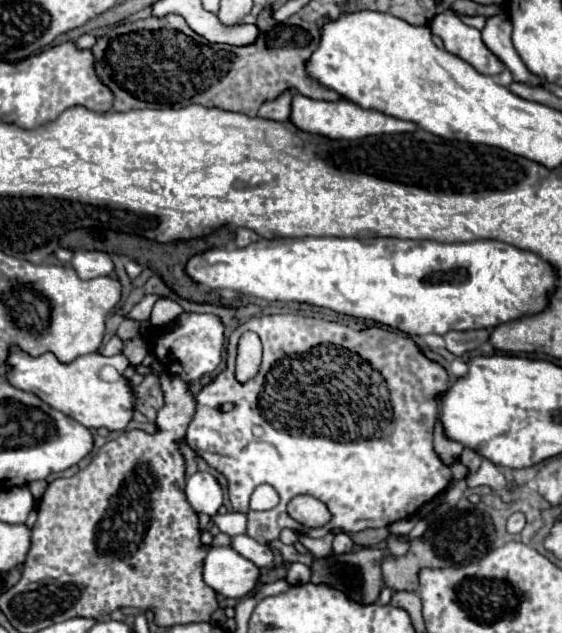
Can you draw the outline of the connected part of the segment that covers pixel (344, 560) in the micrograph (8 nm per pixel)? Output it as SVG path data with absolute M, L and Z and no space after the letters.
M359 549L345 555L329 555L323 559L313 559L311 563L311 583L319 585L325 583L333 589L343 591L351 601L361 605L373 605L379 599L379 593L383 589L383 577L379 569L379 561L383 559L381 549Z

